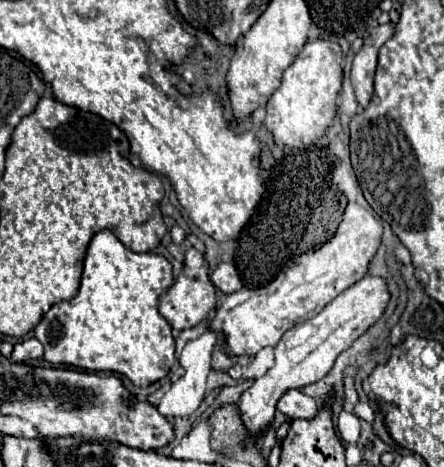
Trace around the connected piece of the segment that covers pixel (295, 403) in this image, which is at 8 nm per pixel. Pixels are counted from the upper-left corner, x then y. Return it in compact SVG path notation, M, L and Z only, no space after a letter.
M289 390L279 400L277 410L291 420L297 420L297 418L313 420L313 416L317 414L317 402L311 396L303 394L301 390Z

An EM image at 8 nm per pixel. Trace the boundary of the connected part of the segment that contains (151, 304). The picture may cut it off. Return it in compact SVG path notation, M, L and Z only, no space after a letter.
M109 230L97 232L85 254L85 268L79 294L73 300L53 304L33 330L35 338L45 348L43 358L51 364L71 364L95 372L117 372L127 376L139 388L145 388L165 378L175 362L175 340L171 336L171 326L159 314L157 304L161 292L167 290L171 282L173 270L165 256L151 252L147 254L131 252Z

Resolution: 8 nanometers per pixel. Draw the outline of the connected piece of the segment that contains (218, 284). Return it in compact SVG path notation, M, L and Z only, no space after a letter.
M219 264L213 272L211 272L211 282L215 284L215 288L219 288L223 294L233 294L237 290L243 288L239 274L235 270L233 264Z

